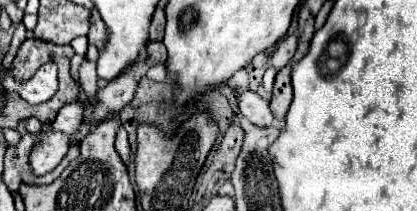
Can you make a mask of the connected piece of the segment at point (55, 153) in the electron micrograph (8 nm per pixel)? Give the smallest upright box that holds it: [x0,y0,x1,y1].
[29,124,69,176]

